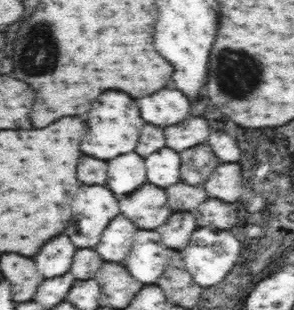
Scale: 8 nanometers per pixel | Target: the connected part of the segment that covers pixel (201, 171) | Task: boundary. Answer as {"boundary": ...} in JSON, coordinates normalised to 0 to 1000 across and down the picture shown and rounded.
{"boundary":[[[704,461],[673,465],[609,494],[616,581],[629,594],[690,594],[745,529],[745,510]]]}

